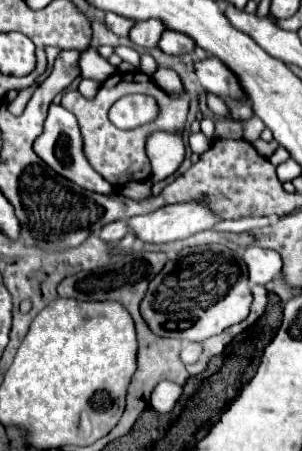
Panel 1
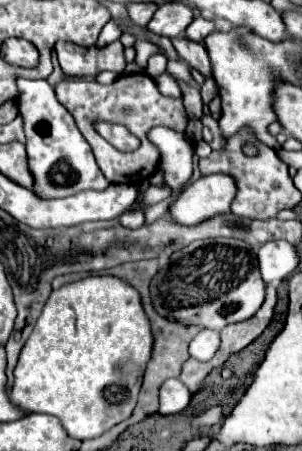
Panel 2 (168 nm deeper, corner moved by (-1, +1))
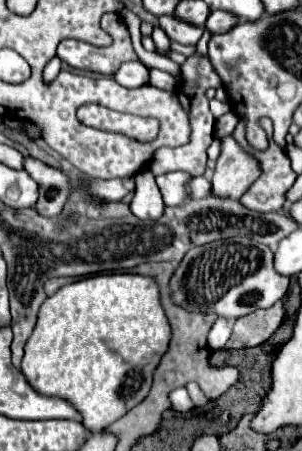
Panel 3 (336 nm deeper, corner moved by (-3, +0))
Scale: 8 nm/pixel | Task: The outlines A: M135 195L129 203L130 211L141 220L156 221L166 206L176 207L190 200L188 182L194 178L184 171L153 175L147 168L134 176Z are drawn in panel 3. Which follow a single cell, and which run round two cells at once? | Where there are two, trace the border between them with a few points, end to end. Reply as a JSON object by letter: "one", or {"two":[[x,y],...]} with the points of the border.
{"A":{"two":[[156,176],[155,182],[166,205]]}}

